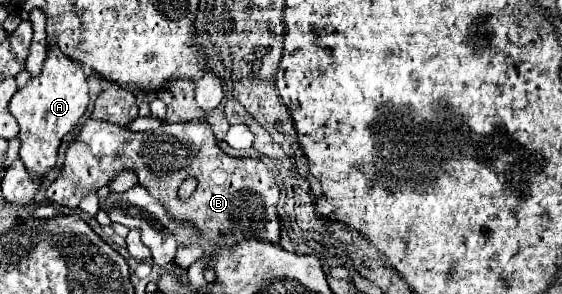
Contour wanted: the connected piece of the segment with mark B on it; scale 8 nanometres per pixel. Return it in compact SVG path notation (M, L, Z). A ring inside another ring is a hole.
M87 120L81 134L77 136L77 140L69 144L61 176L49 186L47 198L61 206L77 208L79 202L89 192L107 186L111 182L111 178L115 178L115 174L119 174L123 170L133 170L137 174L139 184L153 198L163 202L165 208L171 212L171 216L175 216L177 220L191 220L191 224L195 224L203 232L203 244L197 244L195 248L179 248L179 252L175 256L175 264L179 268L189 268L193 262L213 256L217 250L223 248L223 244L225 244L223 238L227 238L227 236L231 240L235 240L235 242L227 242L227 244L237 244L243 238L259 238L259 240L275 244L281 234L281 226L279 226L279 218L277 218L277 202L279 202L281 190L279 190L279 184L277 184L273 172L261 160L233 158L233 156L225 154L217 146L211 126L207 122L195 122L195 120L179 122L179 124L165 122L153 132L131 132L129 128L121 128L117 124ZM187 176L195 176L199 184L197 184L197 190L193 192L193 196L183 202L177 198L177 190ZM247 196L251 196L251 212L247 212Z

